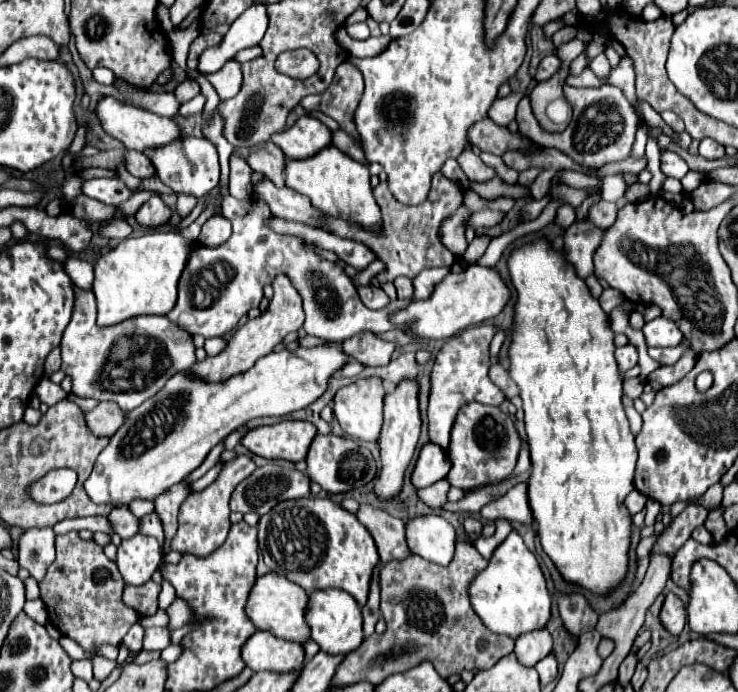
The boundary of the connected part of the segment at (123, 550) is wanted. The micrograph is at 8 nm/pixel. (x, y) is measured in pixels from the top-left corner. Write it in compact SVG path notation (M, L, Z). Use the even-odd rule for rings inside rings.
M134 535L118 547L116 565L128 585L144 585L162 559L160 543L148 535Z

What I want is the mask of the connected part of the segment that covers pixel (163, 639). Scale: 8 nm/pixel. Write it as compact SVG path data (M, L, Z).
M154 627L146 629L144 633L144 649L146 651L162 651L170 645L170 631L168 627Z

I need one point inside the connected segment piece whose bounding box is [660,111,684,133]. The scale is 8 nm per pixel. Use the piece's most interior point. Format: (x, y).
(670, 118)

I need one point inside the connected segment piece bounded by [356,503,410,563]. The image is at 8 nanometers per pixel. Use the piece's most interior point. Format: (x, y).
(388, 532)

